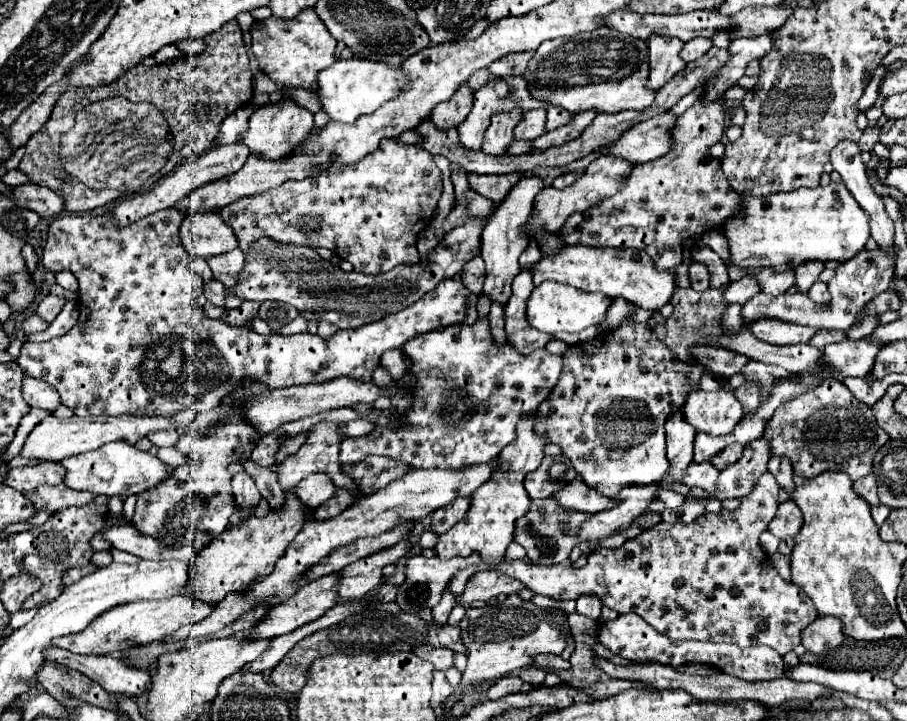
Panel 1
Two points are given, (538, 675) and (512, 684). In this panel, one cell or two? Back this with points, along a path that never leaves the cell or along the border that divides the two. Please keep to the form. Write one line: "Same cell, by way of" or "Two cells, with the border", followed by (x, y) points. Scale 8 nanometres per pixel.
Two cells, with the border (518, 673), (519, 676), (524, 681), (526, 681), (526, 683), (529, 683), (531, 686), (534, 687)

